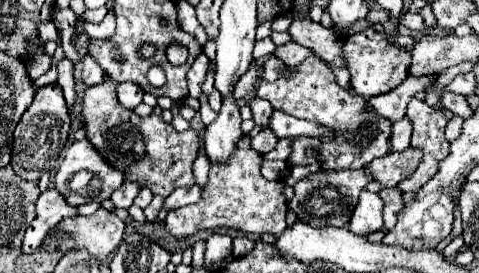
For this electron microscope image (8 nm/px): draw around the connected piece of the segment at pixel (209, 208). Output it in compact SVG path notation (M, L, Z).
M238 149L228 167L212 165L210 179L202 191L202 199L196 205L174 209L166 215L166 231L176 239L186 239L202 229L230 227L252 235L282 233L286 229L286 205L284 205L284 181L268 181L260 173L262 157L254 149Z

